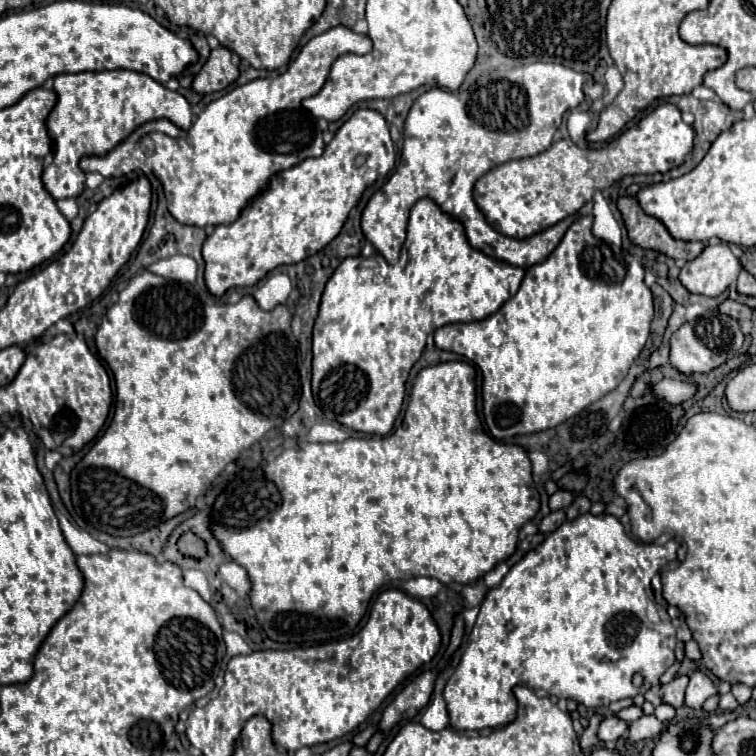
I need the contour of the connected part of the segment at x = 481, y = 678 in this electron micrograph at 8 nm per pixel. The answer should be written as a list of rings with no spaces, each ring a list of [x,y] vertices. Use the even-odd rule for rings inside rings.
[[[582,514],[572,522],[564,522],[556,532],[548,534],[546,540],[530,550],[518,564],[514,564],[508,574],[504,576],[502,584],[498,588],[488,590],[482,606],[480,606],[480,614],[478,620],[470,632],[468,638],[468,646],[462,652],[462,658],[454,670],[454,674],[448,678],[446,688],[444,688],[444,700],[448,704],[448,716],[450,716],[450,726],[456,730],[484,730],[484,728],[498,728],[498,726],[506,726],[514,720],[516,716],[516,698],[512,694],[512,688],[516,684],[524,684],[530,686],[532,690],[544,690],[548,692],[548,696],[556,696],[556,698],[566,698],[566,700],[574,700],[584,704],[586,708],[606,708],[610,702],[618,702],[622,698],[634,698],[638,694],[644,694],[646,690],[658,686],[660,676],[676,662],[674,658],[674,646],[676,646],[676,630],[670,624],[670,618],[665,608],[661,608],[656,603],[653,590],[650,590],[650,580],[654,574],[658,574],[658,570],[670,562],[676,560],[676,550],[678,550],[678,542],[670,540],[664,546],[658,544],[636,544],[630,536],[624,534],[624,526],[620,524],[618,518],[614,518],[612,514],[600,514],[600,516],[592,516]],[[640,672],[644,676],[644,684],[640,688],[636,688],[632,684],[632,676]]]

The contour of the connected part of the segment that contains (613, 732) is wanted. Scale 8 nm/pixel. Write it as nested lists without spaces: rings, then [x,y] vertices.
[[[608,716],[602,720],[598,728],[598,738],[602,742],[616,742],[624,732],[628,730],[628,724],[616,716]]]

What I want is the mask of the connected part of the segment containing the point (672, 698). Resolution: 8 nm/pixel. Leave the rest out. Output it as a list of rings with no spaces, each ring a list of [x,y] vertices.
[[[676,676],[670,684],[660,688],[660,698],[664,704],[680,708],[684,704],[684,692],[688,686],[688,676]]]

